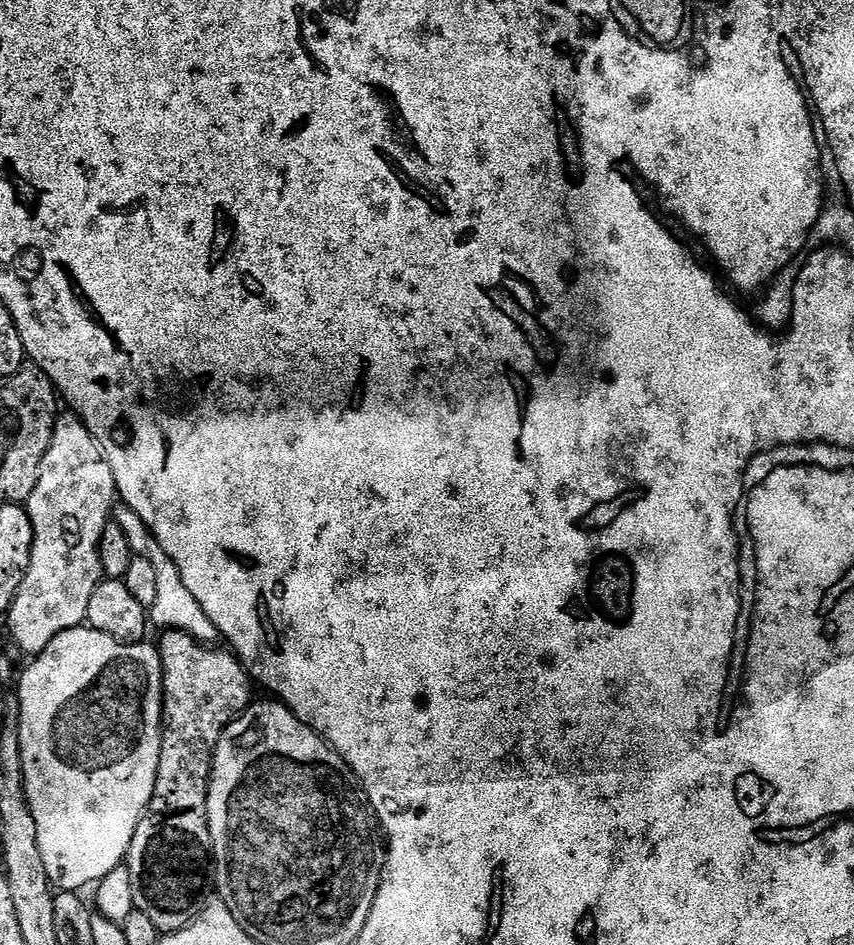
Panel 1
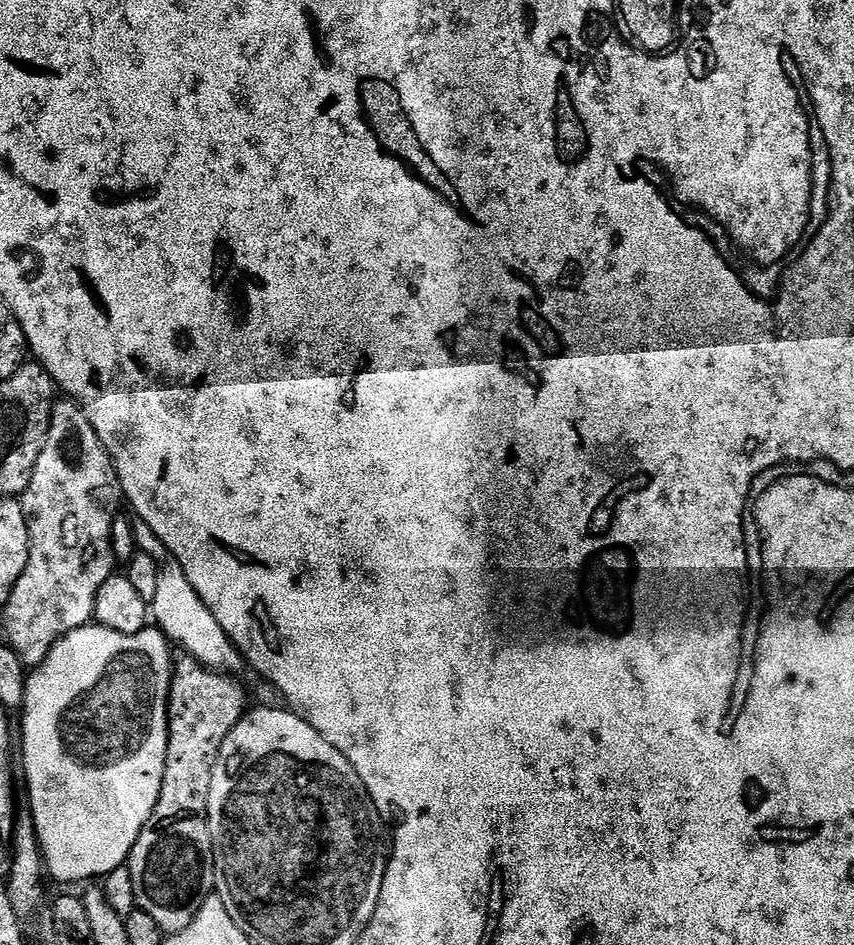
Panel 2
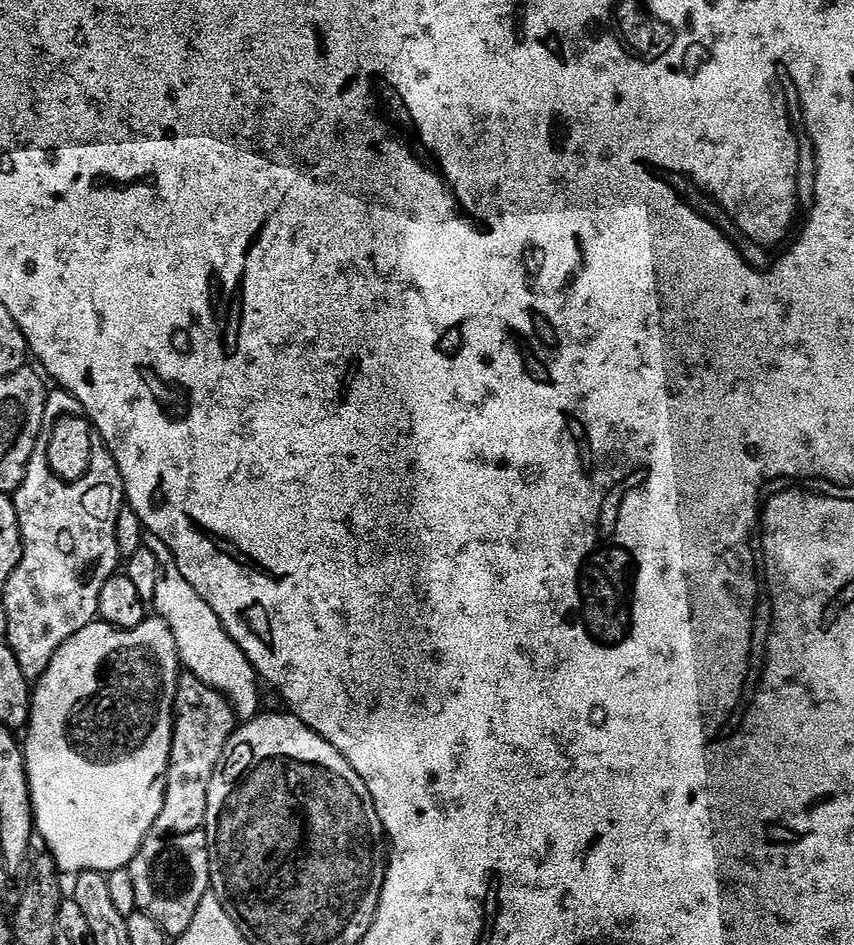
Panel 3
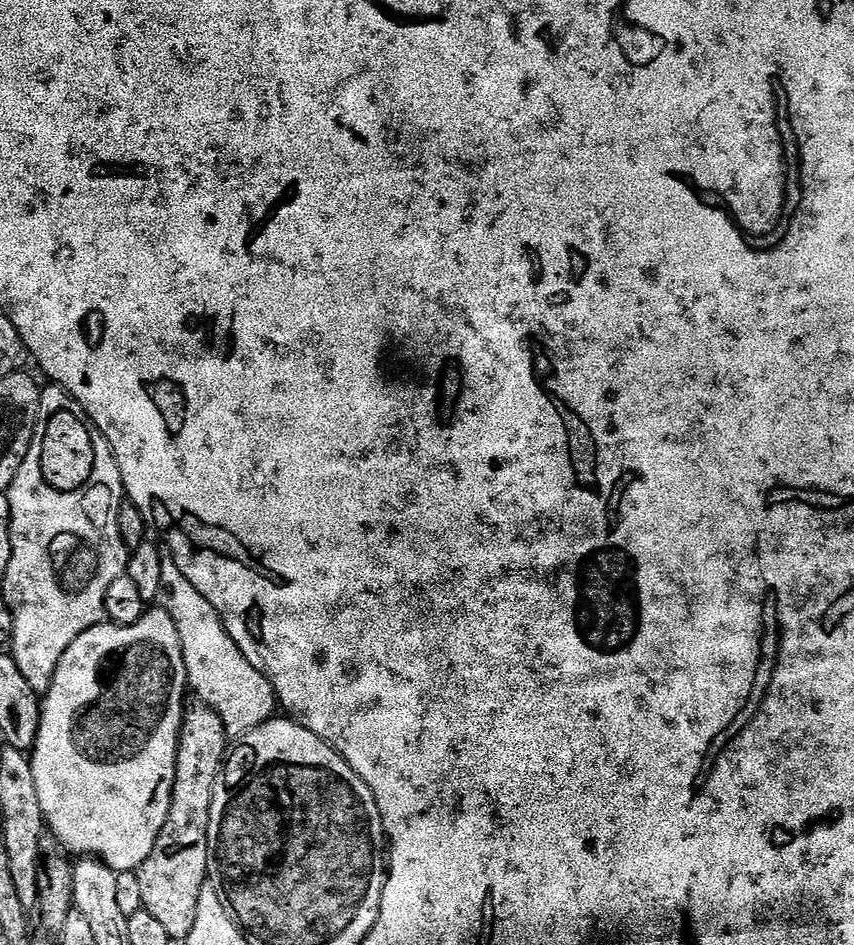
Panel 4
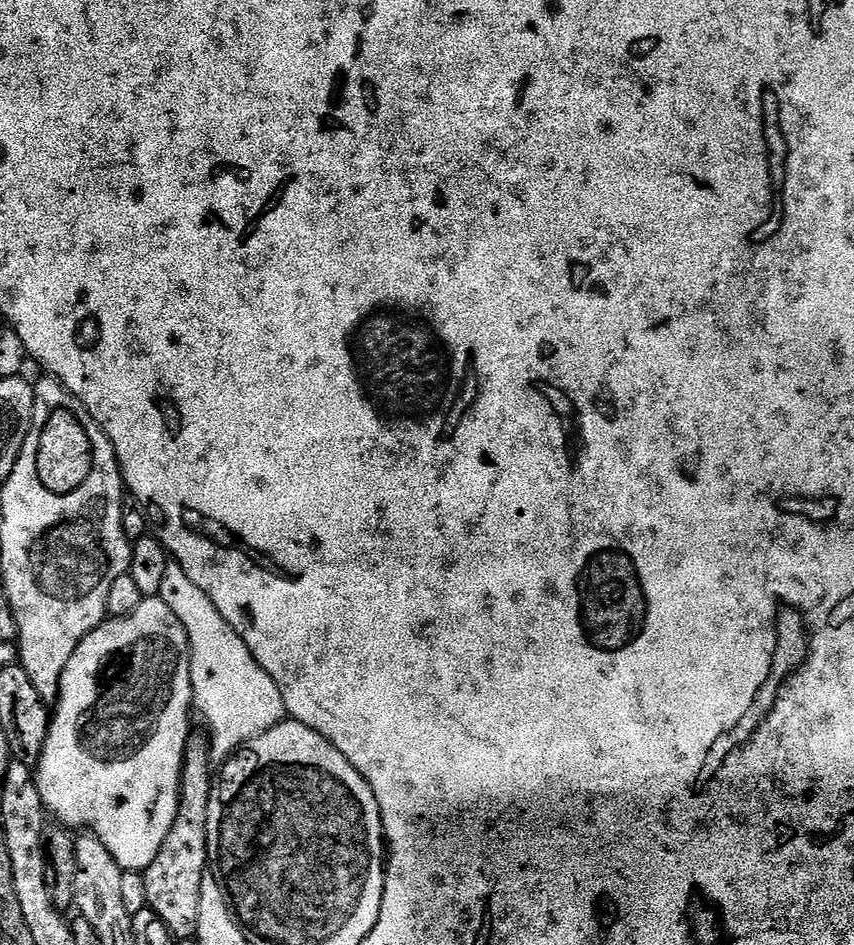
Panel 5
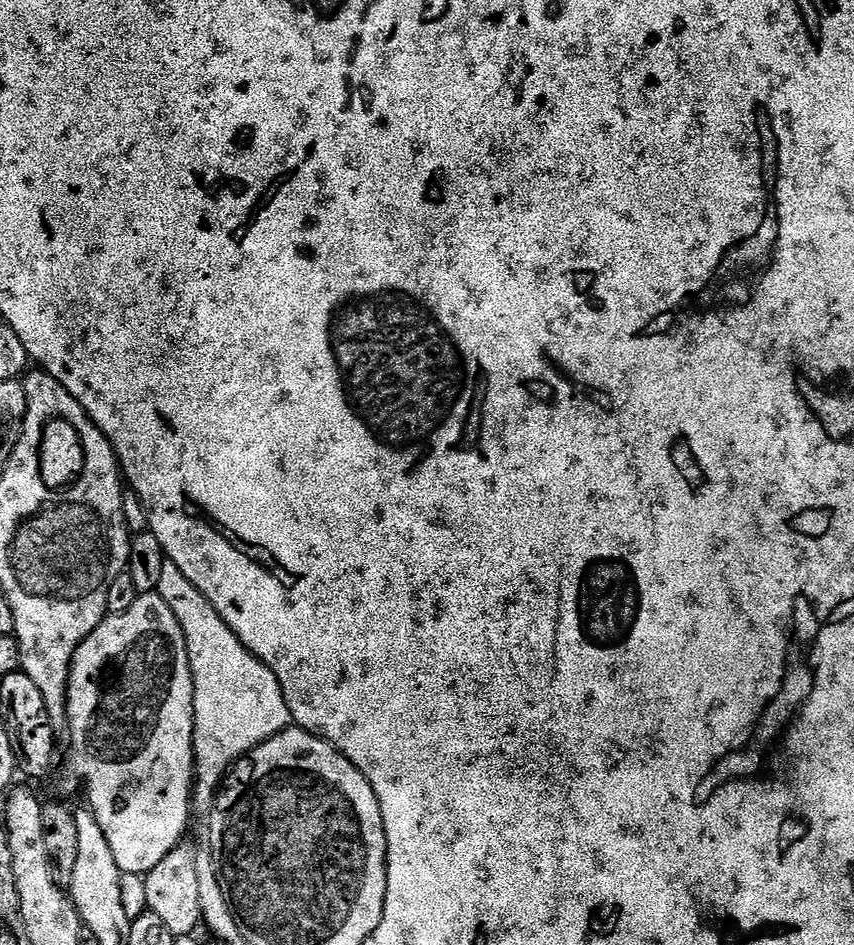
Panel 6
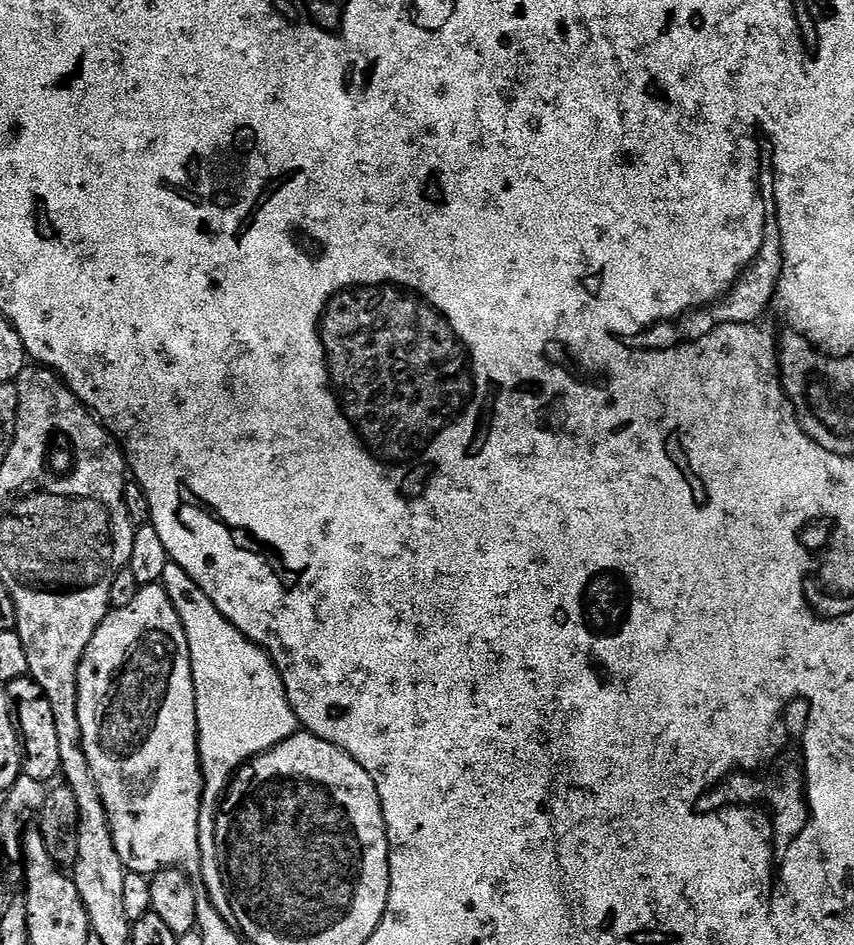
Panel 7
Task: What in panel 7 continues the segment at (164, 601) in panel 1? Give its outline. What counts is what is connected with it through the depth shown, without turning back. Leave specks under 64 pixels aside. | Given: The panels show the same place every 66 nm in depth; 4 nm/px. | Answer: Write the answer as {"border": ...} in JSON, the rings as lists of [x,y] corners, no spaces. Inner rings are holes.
{"border":[[[168,563],[163,586],[182,626],[186,630],[186,642],[190,646],[190,662],[192,663],[192,677],[196,691],[196,732],[200,735],[200,769],[204,775],[204,797],[200,803],[200,818],[205,829],[202,836],[203,843],[208,846],[216,843],[216,813],[220,811],[220,801],[232,777],[236,772],[256,756],[268,752],[278,746],[286,738],[295,736],[298,731],[298,721],[294,710],[288,701],[284,689],[284,679],[280,671],[268,657],[268,653],[244,635],[221,612],[216,609],[214,602],[206,598],[202,586],[189,578],[182,566]]]}

